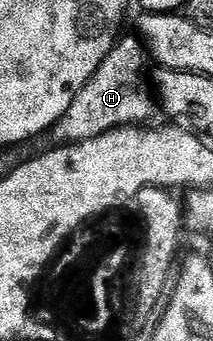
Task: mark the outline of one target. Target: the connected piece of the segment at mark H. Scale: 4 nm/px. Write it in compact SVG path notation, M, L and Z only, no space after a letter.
M121 36L116 45L106 55L98 71L85 83L82 91L70 103L70 111L62 115L57 125L52 126L50 137L56 143L71 143L94 139L111 129L125 127L144 127L158 113L158 101L153 90L144 82L144 68L150 65L150 57L146 46L139 36Z

